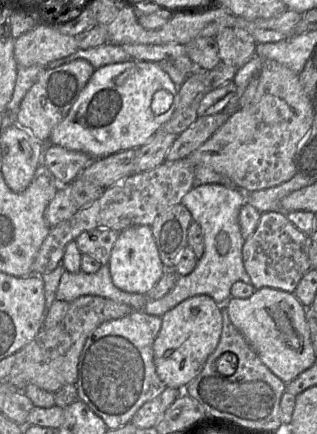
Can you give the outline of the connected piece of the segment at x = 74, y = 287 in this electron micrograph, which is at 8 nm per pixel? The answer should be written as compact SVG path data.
M103 264L95 273L64 271L56 291L56 299L70 303L86 295L108 298L126 304L135 311L143 310L147 304L146 295L128 293L113 284L108 264Z

